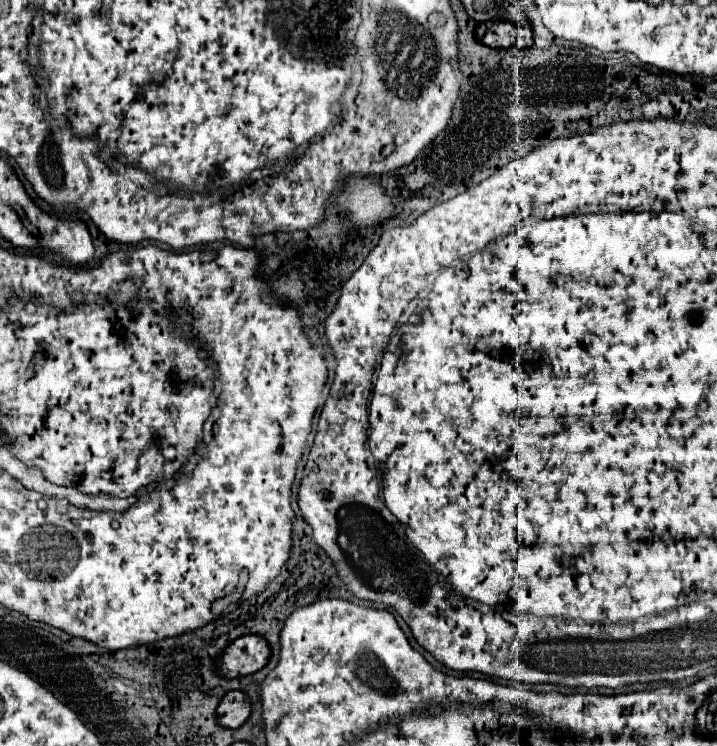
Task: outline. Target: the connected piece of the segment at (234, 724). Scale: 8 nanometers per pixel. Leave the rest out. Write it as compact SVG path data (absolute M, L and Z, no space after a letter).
M227 692L221 700L221 704L217 706L217 722L223 728L239 728L251 714L251 702L249 698L239 692Z

